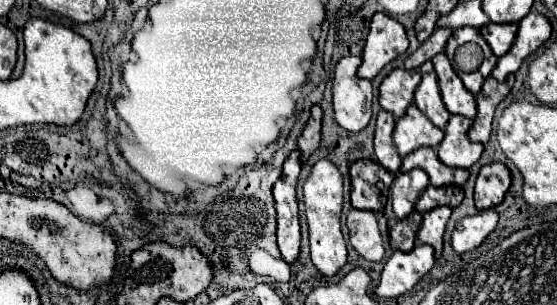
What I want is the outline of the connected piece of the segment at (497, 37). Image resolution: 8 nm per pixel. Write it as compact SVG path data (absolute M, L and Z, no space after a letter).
M489 23L489 25L481 27L479 31L485 37L485 41L489 43L493 55L501 57L513 45L515 35L517 35L517 25L509 25L509 23L497 23L495 25L495 23Z

